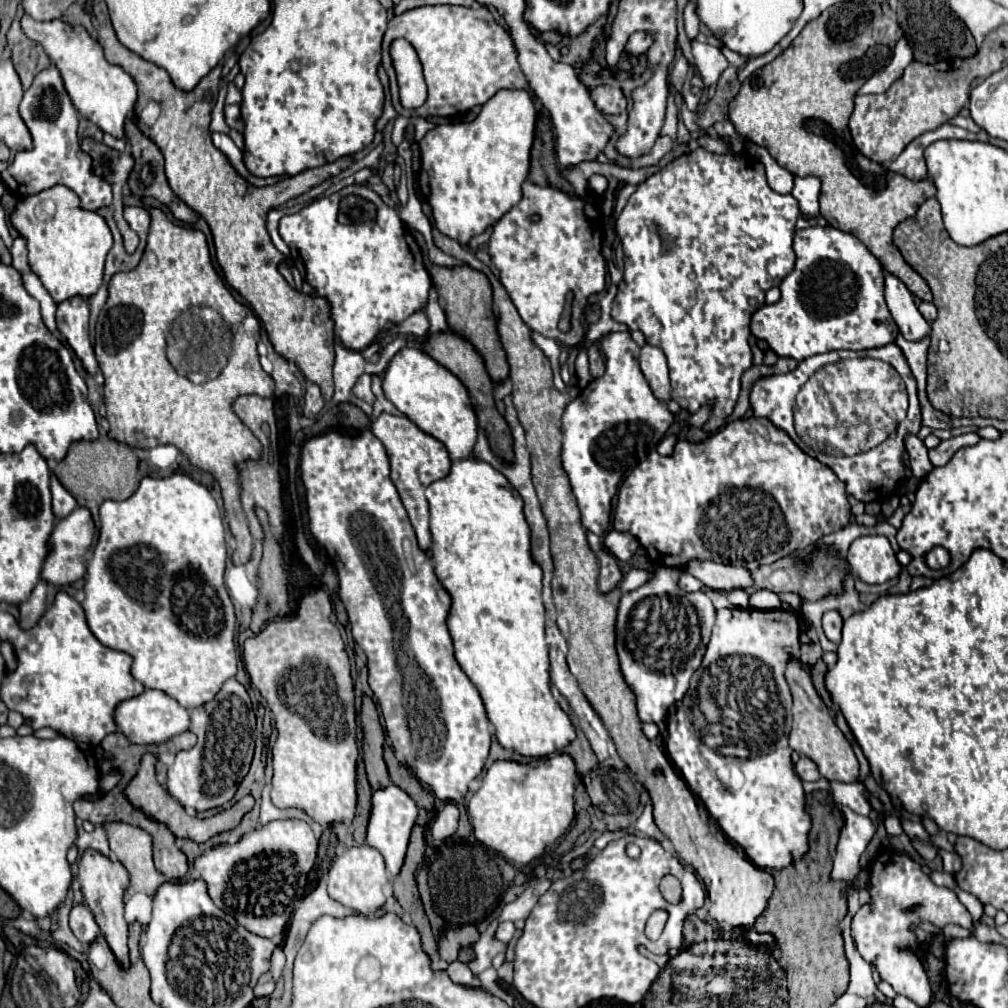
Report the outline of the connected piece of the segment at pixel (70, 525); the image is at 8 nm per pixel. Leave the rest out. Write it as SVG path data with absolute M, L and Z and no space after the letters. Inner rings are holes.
M75 508L67 518L59 520L49 538L49 554L45 558L41 578L47 580L49 584L57 584L57 586L65 586L65 584L71 584L71 582L83 578L85 566L81 564L81 560L93 542L93 532L95 532L95 524L93 524L91 512L87 508Z

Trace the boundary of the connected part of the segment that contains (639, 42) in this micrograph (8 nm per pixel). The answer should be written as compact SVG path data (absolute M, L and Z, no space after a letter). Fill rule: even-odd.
M635 32L635 34L629 38L625 50L631 52L631 54L635 54L635 56L641 56L641 54L645 54L645 52L651 48L653 40L655 40L655 38L651 38L651 34L647 34L647 32Z

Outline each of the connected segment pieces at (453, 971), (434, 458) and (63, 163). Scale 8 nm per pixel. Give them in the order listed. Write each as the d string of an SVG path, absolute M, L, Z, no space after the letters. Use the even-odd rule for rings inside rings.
M455 960L455 962L449 964L447 974L449 974L449 978L451 978L453 982L457 982L457 984L465 984L465 986L481 986L479 978L467 968L467 964L463 964L463 962L459 962L459 960Z
M383 412L377 420L373 420L371 432L387 448L387 456L391 462L391 480L393 480L395 488L399 490L399 496L407 508L407 514L417 532L421 550L427 550L429 542L431 542L431 534L429 534L429 510L427 510L427 500L425 500L425 488L431 482L447 476L449 466L451 466L449 452L437 438L433 438L431 434L425 434L407 416L393 416L393 414Z
M49 66L35 76L31 88L21 100L19 112L33 136L33 148L17 152L9 168L1 172L1 180L7 188L21 198L27 194L37 194L53 184L63 184L79 196L81 208L99 210L101 206L111 206L111 186L107 186L107 182L91 170L91 156L79 148L75 108L55 66Z

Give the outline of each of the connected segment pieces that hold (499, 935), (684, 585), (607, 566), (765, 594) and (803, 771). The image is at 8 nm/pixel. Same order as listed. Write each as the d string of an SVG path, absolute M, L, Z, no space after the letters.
M501 922L499 928L497 928L497 932L495 932L495 938L497 938L499 942L505 942L505 944L507 944L507 942L513 938L513 934L515 934L513 922Z
M683 572L683 574L679 576L679 588L681 588L681 590L687 590L687 592L695 592L695 590L701 590L703 584L701 584L695 576Z
M587 532L587 540L589 540L591 550L599 558L599 568L601 568L599 570L599 590L603 594L607 594L607 592L611 592L623 580L623 574L621 574L621 570L617 566L617 560L601 544L601 538L599 536L595 536L593 532Z
M767 590L751 592L749 603L752 608L763 610L780 609L782 605L779 596Z
M801 756L795 764L795 772L801 780L819 780L821 774L817 770L817 764L813 760L809 760L807 756Z

